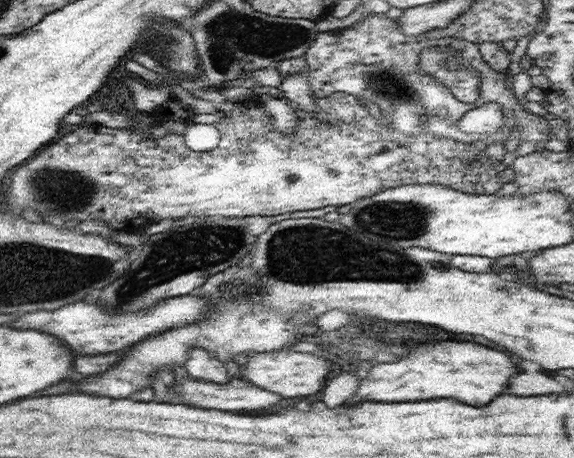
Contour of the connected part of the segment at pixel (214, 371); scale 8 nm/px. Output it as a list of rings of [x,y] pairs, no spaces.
[[[190,347],[184,366],[190,377],[196,380],[227,383],[231,378],[224,363],[214,353],[209,353],[202,347]]]

